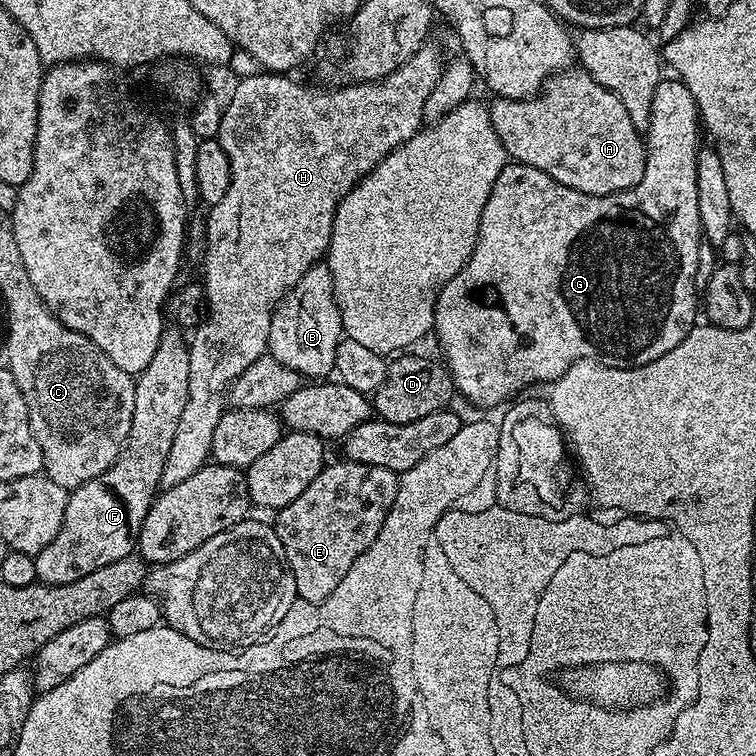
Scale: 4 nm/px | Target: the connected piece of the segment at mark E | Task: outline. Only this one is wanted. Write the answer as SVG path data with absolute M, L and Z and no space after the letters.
M343 458L337 460L337 464L325 463L318 478L314 478L314 482L310 482L310 486L306 486L306 490L290 502L290 506L275 513L274 527L282 542L282 550L286 550L286 562L294 574L297 597L311 604L321 604L326 598L336 595L338 582L342 582L346 574L352 571L358 554L366 551L370 542L378 538L378 530L382 530L382 522L386 522L390 506L394 506L400 485L399 475L382 466Z

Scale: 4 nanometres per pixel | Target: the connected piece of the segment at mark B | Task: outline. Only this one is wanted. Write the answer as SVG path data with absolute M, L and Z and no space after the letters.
M327 263L315 264L306 270L306 274L302 274L300 281L276 307L270 322L268 352L301 378L328 378L333 375L336 351L343 336L342 314L334 298L332 275Z

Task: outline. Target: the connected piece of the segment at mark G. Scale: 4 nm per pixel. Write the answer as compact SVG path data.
M680 78L661 79L660 85L654 92L654 102L650 112L650 126L646 133L646 155L648 161L644 167L642 178L633 188L629 188L626 192L615 192L609 196L587 196L578 190L570 190L570 186L562 186L562 182L558 182L554 178L550 178L550 174L546 174L542 170L534 170L534 166L526 166L509 162L502 170L502 174L498 174L498 182L494 182L494 190L490 190L490 198L486 202L486 206L482 212L480 219L480 233L476 239L474 250L470 254L470 258L466 262L466 266L462 266L462 270L458 270L458 274L454 274L454 278L450 278L450 282L446 282L444 287L440 289L436 296L436 322L434 325L434 337L440 343L440 348L444 351L442 357L443 363L452 374L452 387L457 393L460 392L472 404L477 404L480 408L492 408L495 404L500 404L503 400L511 401L523 388L531 386L535 380L553 380L559 381L562 374L566 374L566 370L570 370L570 366L579 360L597 360L600 364L609 364L611 368L637 368L643 364L654 362L654 358L662 358L662 354L666 354L670 350L674 350L674 346L678 346L678 342L682 342L682 338L686 338L686 334L697 323L696 312L698 316L698 291L695 286L695 271L698 265L698 248L702 243L702 233L700 231L700 219L698 218L698 174L696 173L696 153L698 151L698 143L696 144L696 135L702 132L702 124L700 113L696 107L696 99L694 94L690 94L690 90Z

